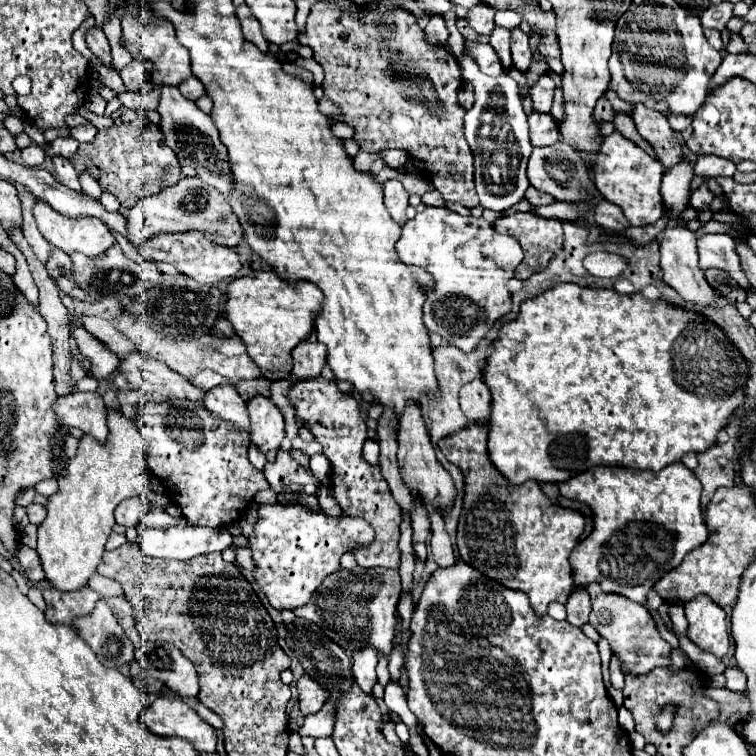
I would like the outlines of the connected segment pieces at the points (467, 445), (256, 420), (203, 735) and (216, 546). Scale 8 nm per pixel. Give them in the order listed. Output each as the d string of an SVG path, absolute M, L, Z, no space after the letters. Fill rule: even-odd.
M471 424L439 442L445 458L465 474L465 500L457 528L459 554L463 562L491 580L525 592L535 614L543 616L549 602L567 602L575 588L569 556L583 534L585 516L553 504L535 480L527 480L521 486L507 482L489 460L487 434L487 424Z
M261 394L253 396L247 402L247 408L251 416L251 442L259 446L267 460L273 460L281 448L281 440L285 438L285 418L279 406Z
M161 696L141 712L145 726L157 736L179 736L193 744L201 752L215 752L215 730L199 718L199 714L185 702Z
M137 526L137 542L151 558L161 560L189 560L199 554L227 550L233 536L227 530L211 530L199 526L173 526L173 528L147 528Z

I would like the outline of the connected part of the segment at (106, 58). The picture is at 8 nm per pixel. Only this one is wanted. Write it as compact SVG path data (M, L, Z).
M93 26L93 28L89 28L89 30L85 32L85 40L87 40L87 46L89 46L89 50L91 50L91 52L93 52L97 58L101 58L101 60L103 60L103 64L111 66L109 40L107 40L107 36L105 36L103 28L99 28L99 26Z

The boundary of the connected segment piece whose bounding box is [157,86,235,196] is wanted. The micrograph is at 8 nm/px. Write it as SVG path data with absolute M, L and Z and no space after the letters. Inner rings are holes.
M165 86L161 90L161 100L159 100L157 112L161 114L161 124L159 126L165 132L165 142L167 142L167 146L173 148L179 162L181 164L191 164L197 170L197 176L205 184L215 186L225 196L229 196L233 186L235 186L235 178L231 174L231 166L229 166L231 162L229 162L227 148L219 140L219 132L215 128L211 116L201 112L199 106L193 100L185 98L177 88L169 88L169 86Z

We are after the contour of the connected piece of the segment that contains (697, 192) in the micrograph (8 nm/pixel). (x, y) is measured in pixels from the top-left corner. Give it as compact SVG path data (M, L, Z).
M707 182L699 184L699 188L695 188L693 194L691 194L691 206L701 212L701 214L699 214L699 220L701 220L701 222L709 222L709 220L711 220L711 212L709 212L711 200L713 200L713 194L711 194L711 190L707 188Z

